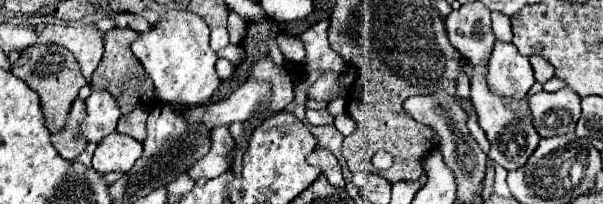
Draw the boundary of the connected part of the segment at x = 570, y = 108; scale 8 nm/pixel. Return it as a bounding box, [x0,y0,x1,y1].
[528,87,580,137]

